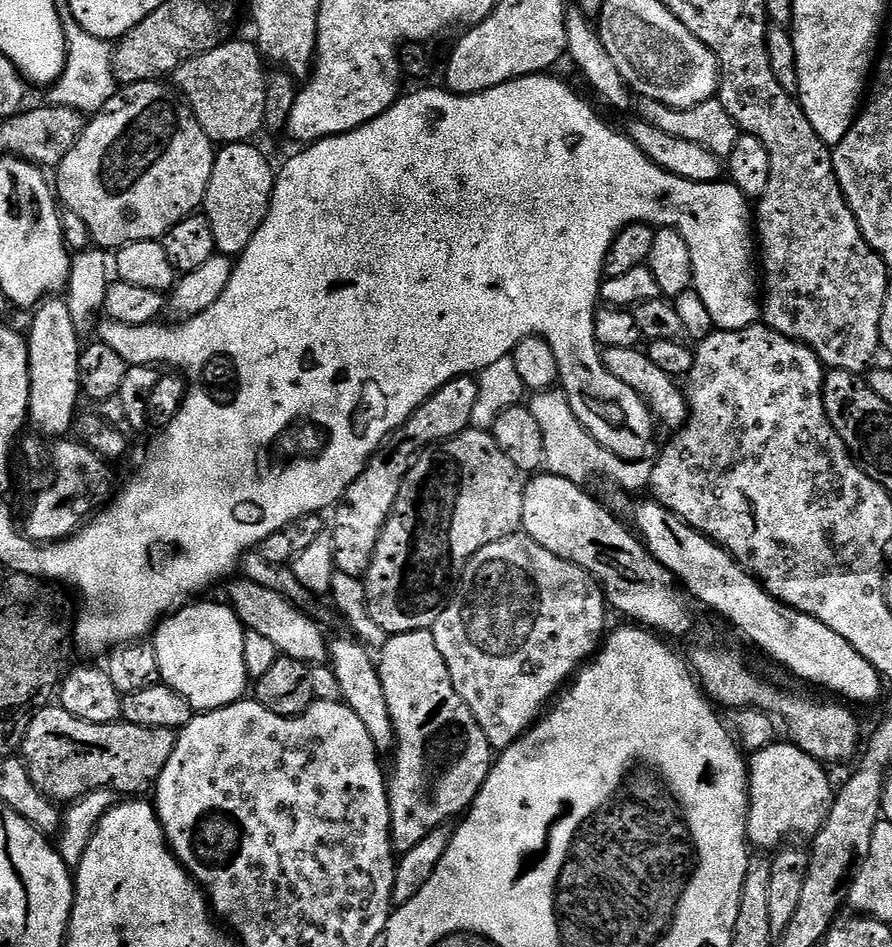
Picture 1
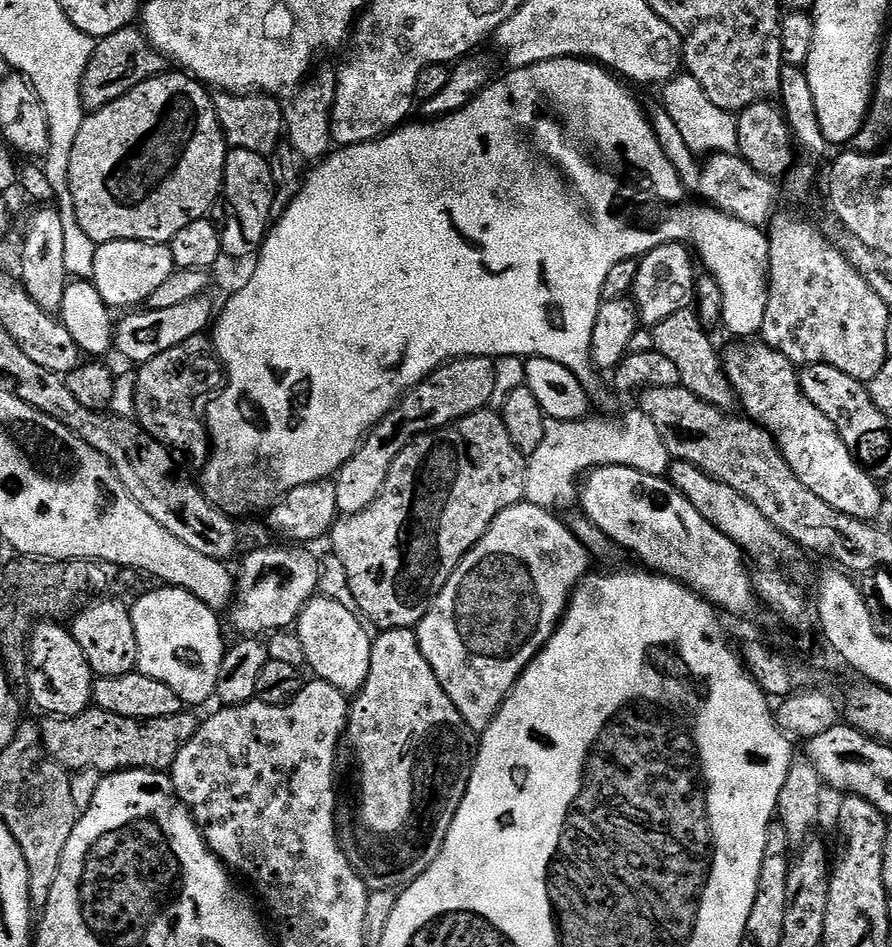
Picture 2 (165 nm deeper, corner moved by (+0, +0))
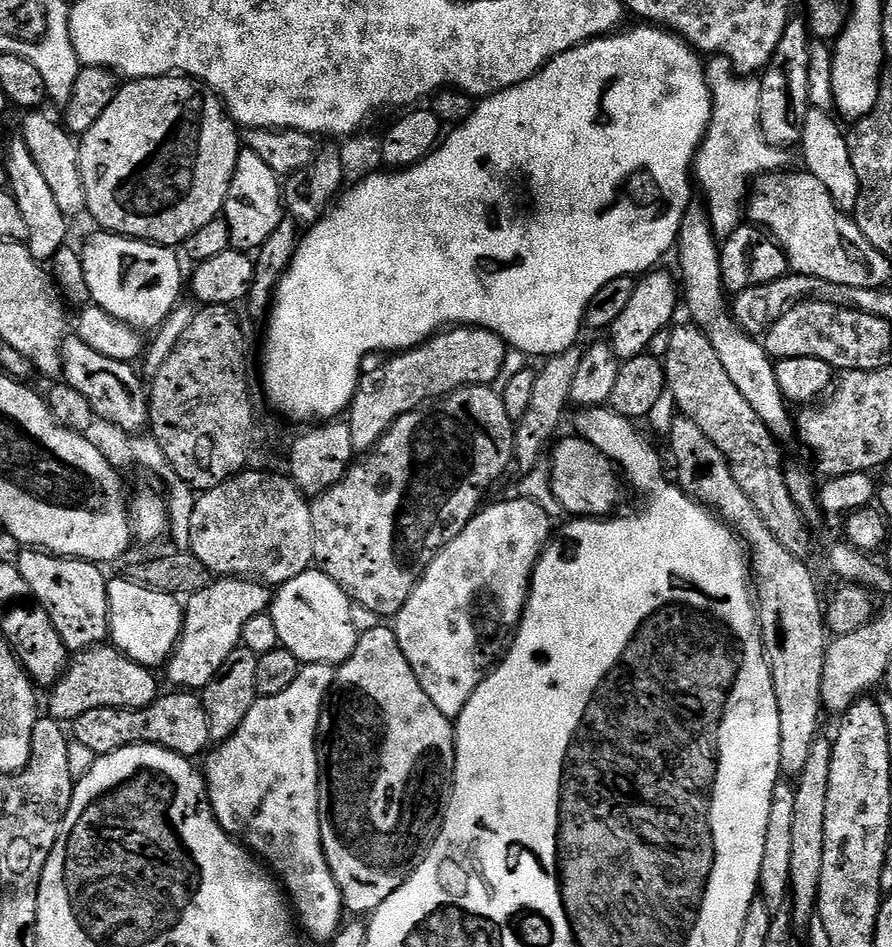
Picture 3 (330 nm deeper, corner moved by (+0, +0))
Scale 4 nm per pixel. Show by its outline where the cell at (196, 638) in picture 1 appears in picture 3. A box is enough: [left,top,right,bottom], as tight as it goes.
[108,578,184,670]

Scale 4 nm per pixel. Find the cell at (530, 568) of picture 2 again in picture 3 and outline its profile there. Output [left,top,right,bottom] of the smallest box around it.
[394,499,553,716]

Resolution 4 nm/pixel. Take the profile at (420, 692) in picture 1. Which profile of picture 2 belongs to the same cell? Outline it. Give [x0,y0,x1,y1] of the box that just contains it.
[336,628,474,890]

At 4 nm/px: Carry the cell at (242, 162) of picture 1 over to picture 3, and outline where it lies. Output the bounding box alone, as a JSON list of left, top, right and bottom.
[222,151,285,253]

